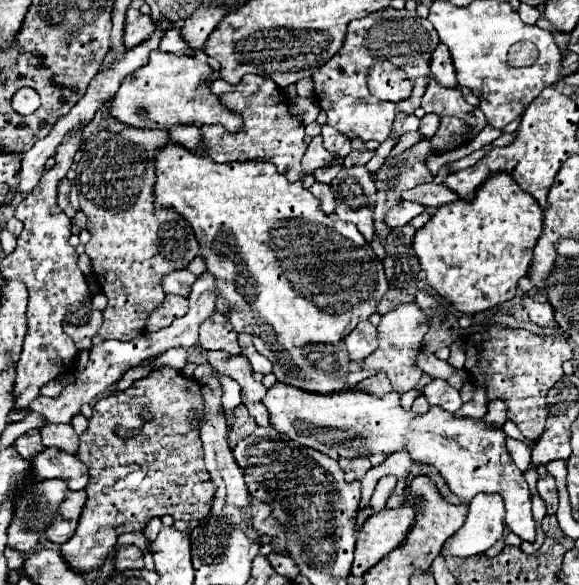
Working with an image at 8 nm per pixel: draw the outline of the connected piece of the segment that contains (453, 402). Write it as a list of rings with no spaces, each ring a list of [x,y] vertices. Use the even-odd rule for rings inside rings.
[[[440,378],[430,380],[424,386],[422,394],[426,396],[430,406],[440,406],[442,410],[448,410],[448,412],[456,412],[462,406],[460,392],[456,388],[452,388],[446,380],[440,380]]]

